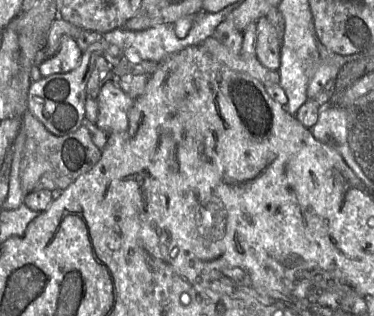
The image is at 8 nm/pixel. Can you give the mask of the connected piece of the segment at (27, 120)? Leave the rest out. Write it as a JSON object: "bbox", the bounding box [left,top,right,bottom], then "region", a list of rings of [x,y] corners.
{"bbox":[20,110,102,193],"region":[[[26,110],[22,115],[22,126],[26,133],[26,141],[21,162],[20,180],[25,193],[33,191],[45,173],[50,173],[53,176],[57,189],[62,191],[79,176],[90,171],[101,158],[102,150],[94,144],[91,133],[83,124],[70,134],[55,135],[30,110]]]}

